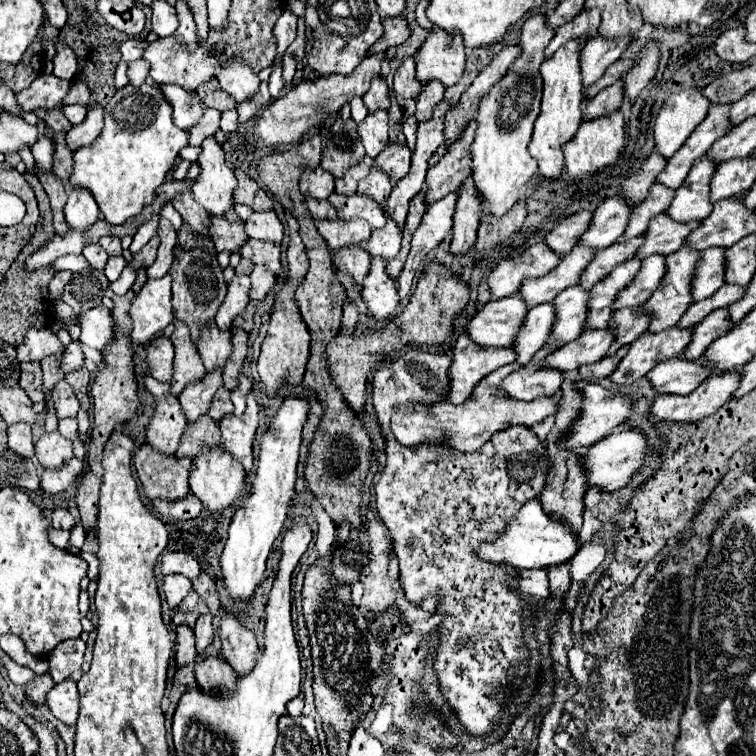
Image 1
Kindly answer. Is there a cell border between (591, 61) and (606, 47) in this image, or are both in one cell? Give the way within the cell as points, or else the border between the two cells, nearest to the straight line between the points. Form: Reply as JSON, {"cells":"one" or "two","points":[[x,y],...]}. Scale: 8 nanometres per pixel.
{"cells":"one","points":[[598,53]]}

